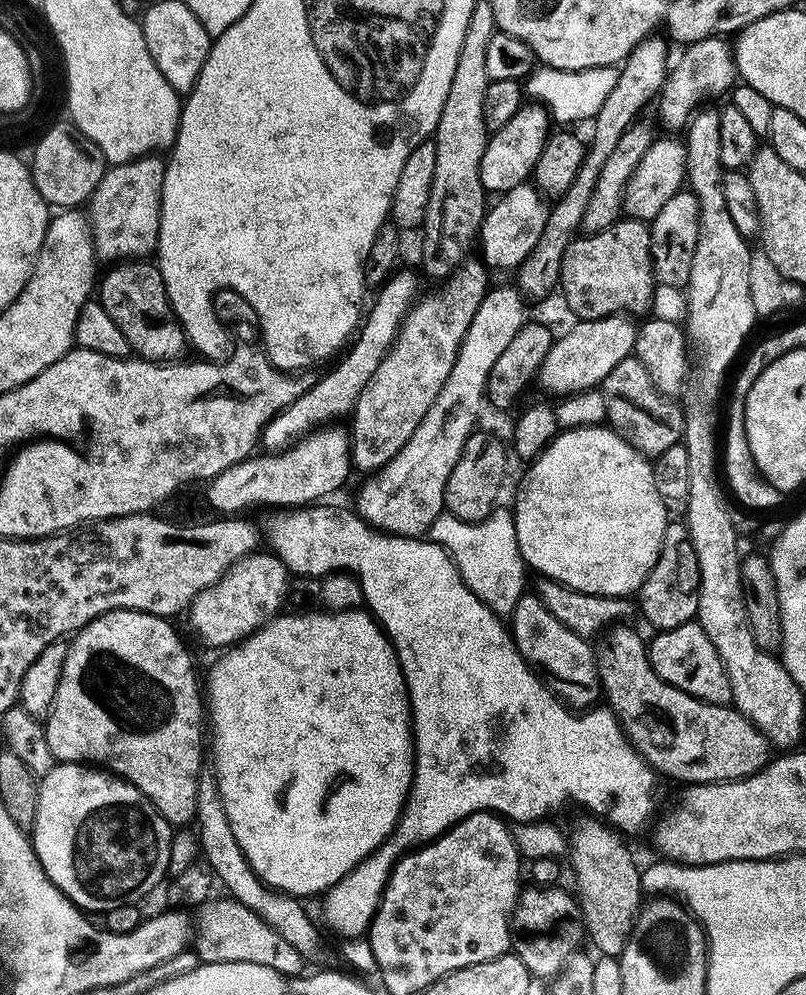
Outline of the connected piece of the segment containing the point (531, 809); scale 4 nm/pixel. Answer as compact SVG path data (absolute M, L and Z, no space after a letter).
M309 506L306 508L302 508L299 510L280 510L277 511L276 517L273 518L272 521L268 524L268 540L266 536L266 544L269 544L271 551L275 553L275 555L280 557L281 562L285 566L288 567L289 573L293 577L315 577L315 578L327 578L333 574L347 574L350 576L354 576L357 582L360 584L360 589L364 591L364 602L367 608L367 611L371 612L373 616L375 616L376 621L379 622L381 628L384 629L388 634L388 639L392 641L393 648L396 649L396 657L400 659L400 668L404 671L404 683L408 686L408 699L412 705L412 726L414 729L414 779L412 782L412 793L408 795L408 803L404 806L404 813L400 816L400 824L396 827L395 832L392 833L391 838L387 840L383 846L375 852L373 856L370 858L366 858L362 863L357 866L357 868L351 872L348 877L340 882L338 886L334 886L326 895L323 897L322 903L324 903L324 916L328 919L328 924L333 928L334 931L337 932L340 936L360 936L363 937L365 933L369 931L372 927L372 919L376 917L378 914L378 910L380 909L380 903L382 902L382 898L384 897L384 891L386 890L386 886L390 882L390 878L392 877L392 870L396 867L396 863L399 862L404 856L407 856L410 852L415 852L417 848L423 848L425 844L431 844L433 840L439 840L441 836L444 836L449 832L451 828L456 824L461 824L463 820L466 818L470 818L474 814L478 814L479 812L490 812L493 813L505 821L513 822L512 820L516 820L515 823L517 825L522 824L534 824L537 822L544 822L549 819L548 816L551 812L560 812L564 807L567 806L568 803L572 804L581 804L584 808L589 808L589 813L595 814L597 817L604 818L607 817L607 812L612 808L612 820L610 819L611 827L615 828L617 832L621 834L627 834L627 832L640 832L644 827L647 826L648 823L651 825L653 823L652 815L656 812L656 779L658 779L657 773L651 767L651 765L647 764L644 761L643 756L641 756L640 751L632 745L631 740L628 739L628 736L624 732L624 728L620 725L620 720L617 718L616 713L612 711L611 708L607 706L597 706L591 710L584 711L576 711L568 707L568 705L563 704L559 698L552 693L548 689L547 684L544 683L543 680L540 679L539 676L533 672L532 667L524 661L522 658L522 654L519 650L516 649L516 642L512 638L512 633L506 627L505 621L501 619L501 617L494 615L484 603L479 600L474 593L470 590L470 586L466 586L466 582L462 578L462 574L456 568L456 564L452 561L452 557L449 556L448 552L444 548L438 547L438 545L433 544L431 542L425 542L420 538L409 538L407 536L390 536L383 532L378 532L376 529L369 527L364 520L361 520L359 515L355 511L352 512L344 512L340 513L336 508L324 508L328 506Z

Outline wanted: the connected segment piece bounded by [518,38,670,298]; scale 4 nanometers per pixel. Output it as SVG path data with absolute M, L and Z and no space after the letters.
M656 39L644 40L632 51L631 56L620 68L620 77L617 86L614 87L614 92L610 94L605 105L596 115L594 119L596 133L592 136L592 144L590 140L590 147L584 158L584 169L574 180L574 186L570 186L570 190L566 190L566 194L551 205L546 234L542 234L542 242L538 242L538 246L532 251L530 258L518 270L518 276L520 276L518 288L525 297L543 298L555 293L560 288L560 271L562 262L566 258L566 250L571 246L572 241L581 235L584 219L597 189L603 167L617 149L623 135L637 121L636 115L651 99L653 101L663 91L664 81L667 80L670 71L669 41Z

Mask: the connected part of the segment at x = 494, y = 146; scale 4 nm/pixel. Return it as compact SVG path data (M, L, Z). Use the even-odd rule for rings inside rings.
M526 104L509 125L491 135L482 158L482 182L486 192L501 196L533 177L552 132L550 124L551 113L543 105Z

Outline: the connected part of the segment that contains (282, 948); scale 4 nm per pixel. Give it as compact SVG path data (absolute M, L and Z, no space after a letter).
M213 898L205 903L197 913L199 920L197 918L194 932L194 951L201 963L206 965L252 964L266 966L276 973L282 973L285 979L295 979L298 974L296 972L298 957L295 948L248 907L244 907L233 898L225 899Z

